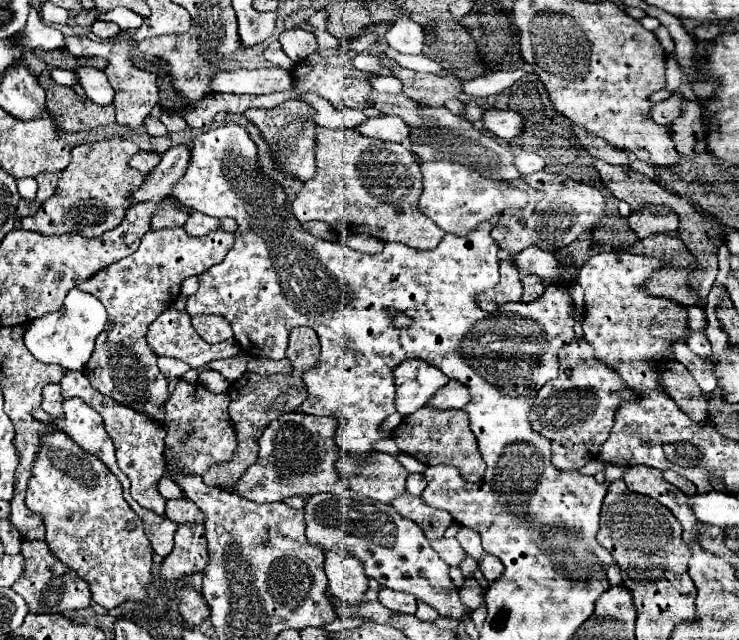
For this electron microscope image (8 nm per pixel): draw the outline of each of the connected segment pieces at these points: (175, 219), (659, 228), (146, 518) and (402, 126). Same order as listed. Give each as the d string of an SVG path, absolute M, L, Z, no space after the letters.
M168 197L164 205L154 213L152 217L152 229L162 229L162 227L182 227L186 223L188 213L174 207L174 201Z
M648 207L648 211L632 211L628 223L640 239L646 239L650 235L676 233L680 219L676 219L668 207Z
M136 505L134 511L144 521L144 531L146 531L146 537L150 539L154 551L160 557L168 557L174 547L174 535L176 535L178 525L172 523L166 515L156 515L154 511L148 511L140 505Z
M382 115L382 117L366 119L366 121L358 127L358 133L368 135L368 137L376 137L376 139L382 139L382 141L402 143L402 141L408 137L410 127L408 127L400 117Z

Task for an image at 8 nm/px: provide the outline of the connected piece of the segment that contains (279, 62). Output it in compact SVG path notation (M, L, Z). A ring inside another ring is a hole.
M272 41L272 43L266 47L264 57L266 57L272 65L276 65L276 67L284 67L284 69L292 69L292 67L294 67L294 61L284 53L284 49L282 49L282 45L280 45L278 41Z

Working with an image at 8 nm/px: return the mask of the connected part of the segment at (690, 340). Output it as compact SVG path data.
M690 331L688 337L686 337L686 343L688 343L688 347L690 347L698 357L708 357L708 355L712 355L712 345L710 345L710 341L706 339L704 333Z

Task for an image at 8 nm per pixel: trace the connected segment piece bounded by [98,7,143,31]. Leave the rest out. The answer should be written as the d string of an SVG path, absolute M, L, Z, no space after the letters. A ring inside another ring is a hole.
M116 7L114 11L108 11L108 15L106 13L100 15L98 19L114 22L122 31L136 29L136 27L140 27L143 23L143 18L140 15L130 11L130 9L124 9L124 7Z

